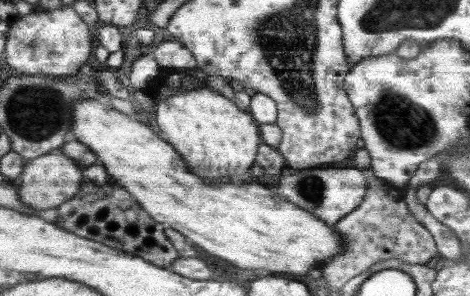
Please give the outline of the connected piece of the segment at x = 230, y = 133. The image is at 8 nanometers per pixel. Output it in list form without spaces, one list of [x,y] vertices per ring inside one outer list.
[[[202,85],[192,90],[176,92],[168,98],[157,101],[154,109],[158,129],[162,131],[164,140],[178,150],[180,156],[186,160],[188,169],[194,174],[200,174],[212,182],[228,177],[228,180],[236,178],[247,178],[251,175],[251,167],[256,161],[256,150],[261,145],[259,124],[252,117],[250,112],[240,110],[232,100],[212,91],[207,85]]]

